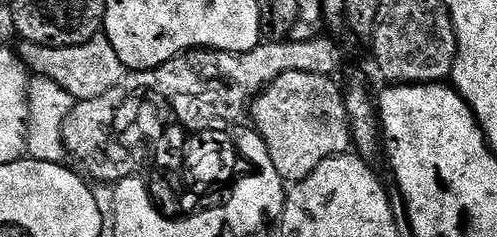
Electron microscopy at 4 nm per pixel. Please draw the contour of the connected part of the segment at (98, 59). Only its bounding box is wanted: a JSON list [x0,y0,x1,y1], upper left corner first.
[20,33,124,100]

